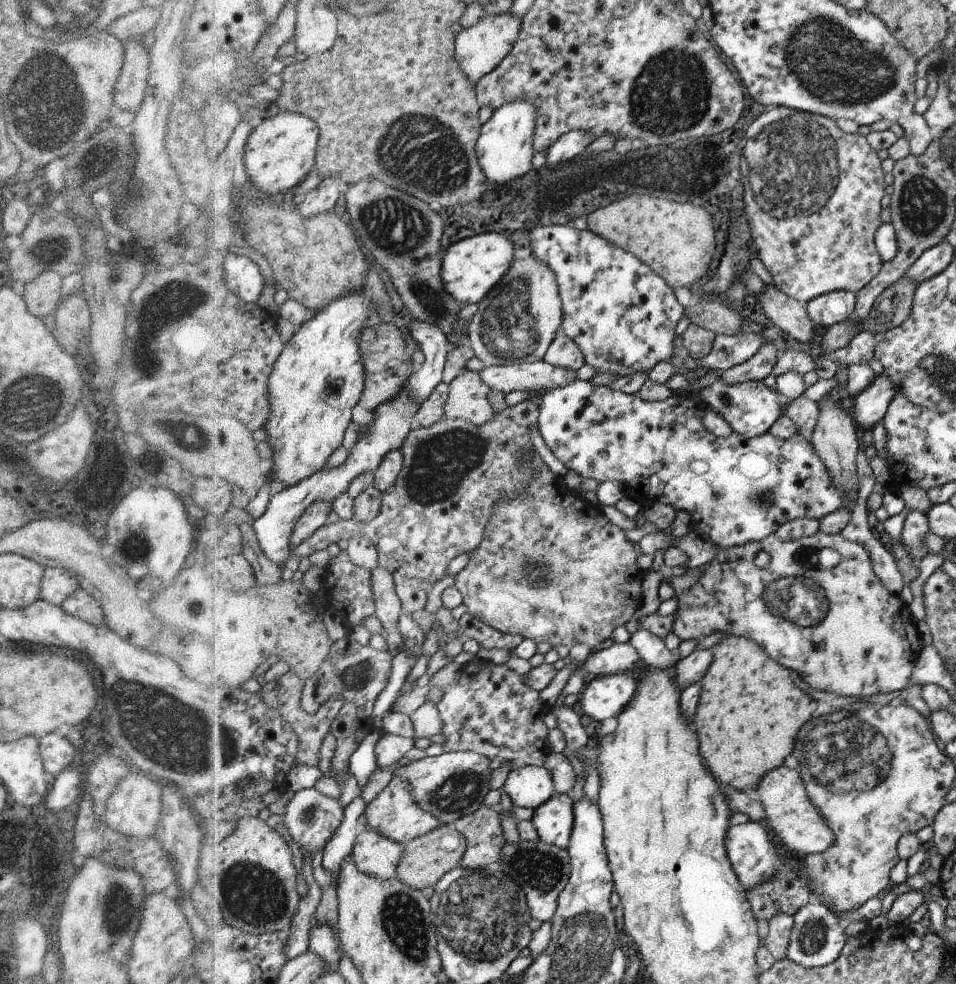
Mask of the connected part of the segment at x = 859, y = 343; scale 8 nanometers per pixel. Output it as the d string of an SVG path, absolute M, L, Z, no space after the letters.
M862 330L848 343L848 346L838 349L833 353L822 354L840 366L868 364L875 353L875 338L870 331Z

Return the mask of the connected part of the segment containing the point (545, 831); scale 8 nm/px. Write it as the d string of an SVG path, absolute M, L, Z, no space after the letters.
M564 792L554 794L548 802L534 809L531 821L540 840L568 850L574 824L573 804Z

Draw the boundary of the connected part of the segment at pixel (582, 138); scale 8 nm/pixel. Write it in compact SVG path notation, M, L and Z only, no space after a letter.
M573 130L562 135L546 153L546 165L553 167L560 163L575 159L585 152L586 146L595 140L592 133Z

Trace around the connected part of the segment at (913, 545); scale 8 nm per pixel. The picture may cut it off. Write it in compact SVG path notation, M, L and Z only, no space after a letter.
M910 511L904 521L901 532L901 540L913 560L918 564L928 554L928 547L922 542L922 538L929 531L927 515L918 511Z

